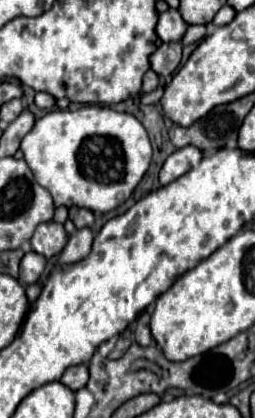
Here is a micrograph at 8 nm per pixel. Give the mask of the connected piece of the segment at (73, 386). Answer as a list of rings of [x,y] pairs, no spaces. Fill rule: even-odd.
[[[75,365],[75,367],[69,367],[63,377],[61,377],[61,383],[67,385],[71,391],[77,391],[81,387],[85,387],[89,381],[89,369],[87,365]]]

